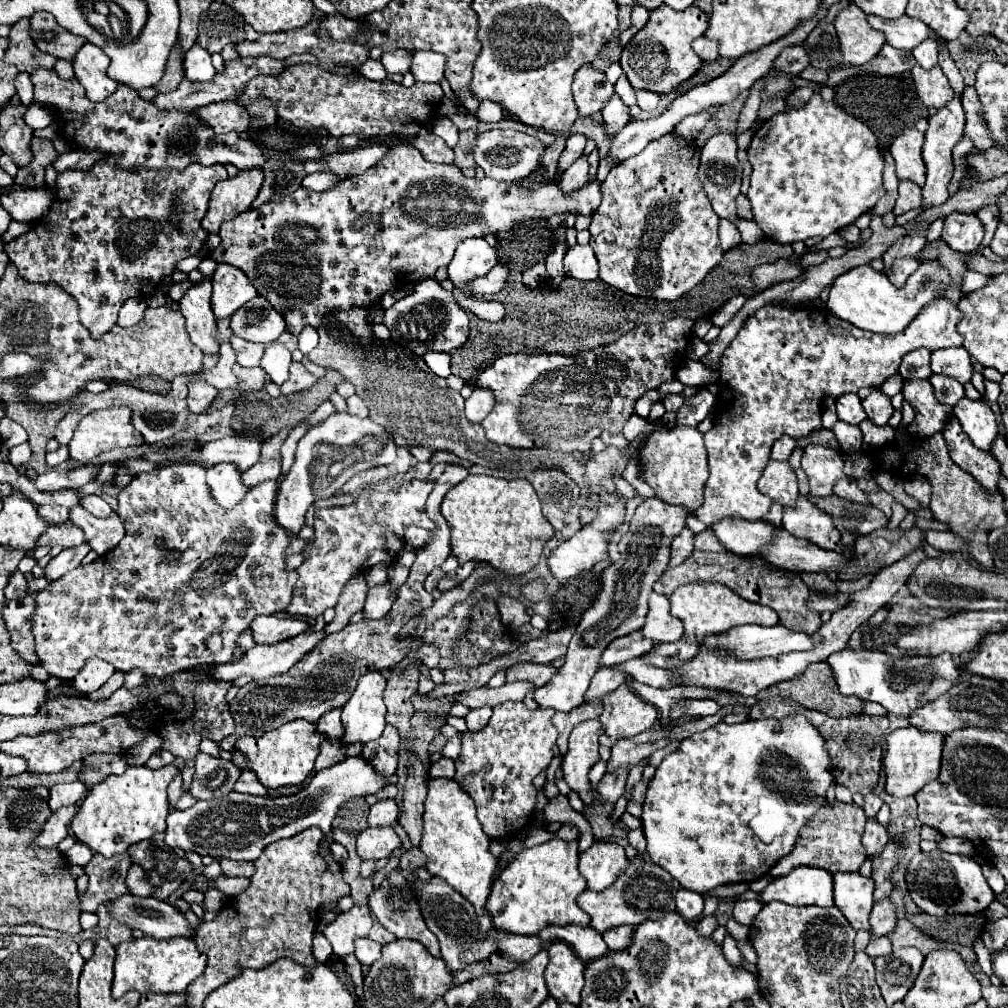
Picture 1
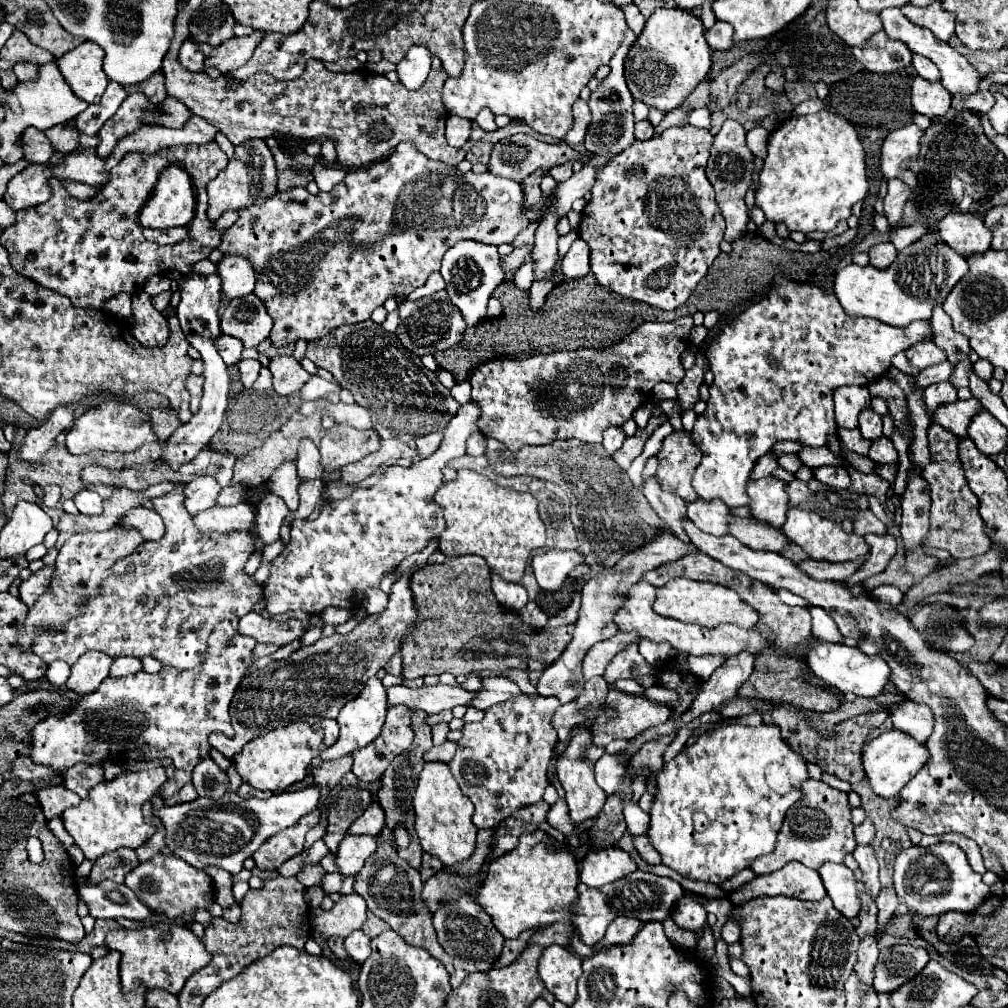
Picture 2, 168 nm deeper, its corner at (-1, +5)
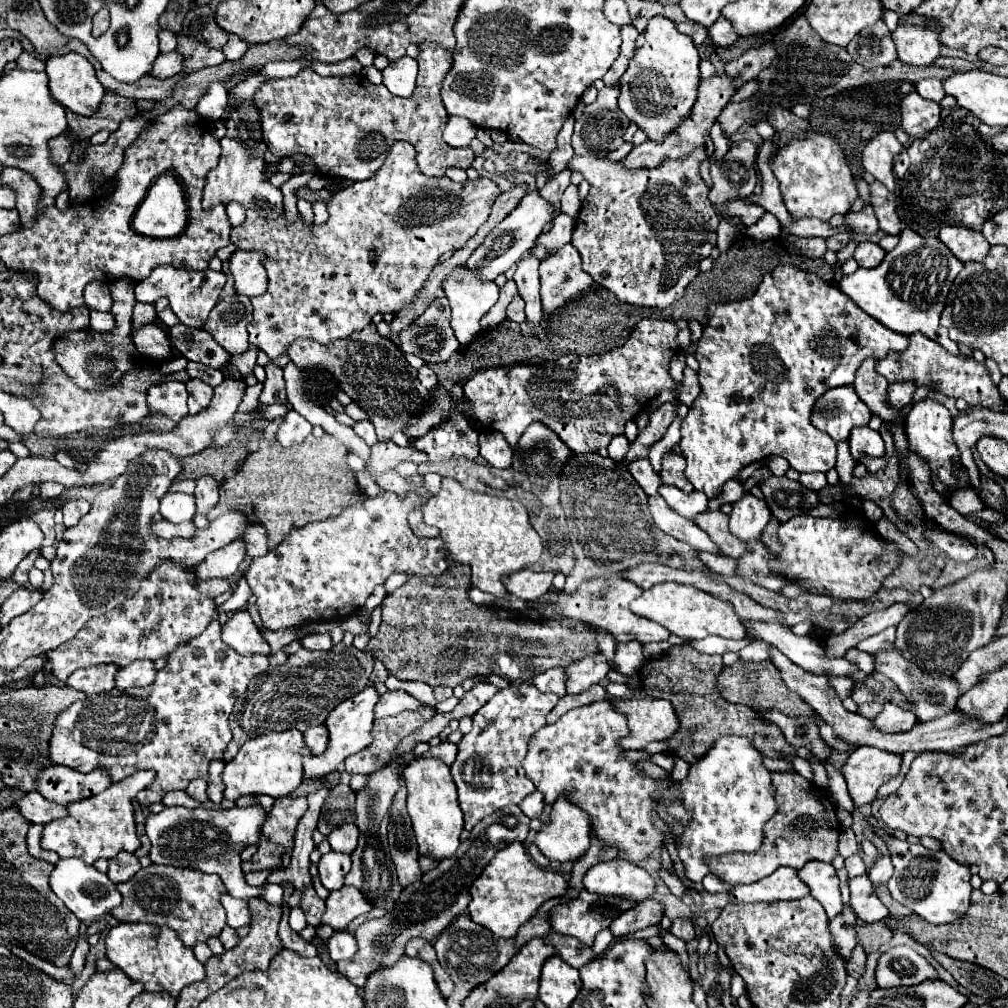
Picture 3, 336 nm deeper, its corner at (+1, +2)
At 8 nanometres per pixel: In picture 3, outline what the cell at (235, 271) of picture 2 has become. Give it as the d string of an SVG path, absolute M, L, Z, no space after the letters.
M236 251L230 261L230 273L238 295L256 297L266 291L268 279L264 271L264 255L254 251Z

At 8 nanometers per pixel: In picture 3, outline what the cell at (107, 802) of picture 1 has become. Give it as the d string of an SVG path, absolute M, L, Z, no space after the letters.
M138 771L114 785L110 789L86 797L84 801L76 801L68 805L68 817L50 821L42 833L42 847L56 851L60 857L78 857L84 863L92 865L96 859L112 859L120 851L134 853L140 847L140 839L136 835L136 821L134 821L134 809L132 799L146 789L154 781L154 771Z

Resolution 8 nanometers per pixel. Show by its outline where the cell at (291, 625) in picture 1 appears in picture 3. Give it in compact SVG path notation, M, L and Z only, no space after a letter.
M246 609L236 611L228 619L228 623L222 625L222 641L226 641L226 645L230 645L232 649L236 649L242 655L252 655L252 653L270 655L270 645L268 645L266 637L254 625L254 621Z

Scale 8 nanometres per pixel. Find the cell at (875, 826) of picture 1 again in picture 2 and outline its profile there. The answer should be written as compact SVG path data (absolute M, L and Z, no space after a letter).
M870 844L856 846L854 858L858 862L858 868L862 870L862 882L864 882L866 892L876 900L880 892L880 882L878 882L878 862L876 862L874 850L870 848Z

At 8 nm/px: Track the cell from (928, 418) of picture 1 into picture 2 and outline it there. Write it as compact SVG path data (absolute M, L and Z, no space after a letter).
M972 396L966 402L956 400L954 404L940 406L940 410L936 410L934 422L938 422L940 426L944 426L946 430L952 430L956 436L966 438L968 436L968 426L970 426L972 418L980 410L982 410L982 404L980 404L980 400L976 396Z

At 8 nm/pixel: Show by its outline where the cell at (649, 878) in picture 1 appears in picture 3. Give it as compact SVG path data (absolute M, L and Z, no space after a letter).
M580 891L580 897L562 905L556 905L550 911L552 931L580 939L584 945L592 945L596 933L606 929L614 917L632 909L634 901L622 901L622 897L598 897Z

